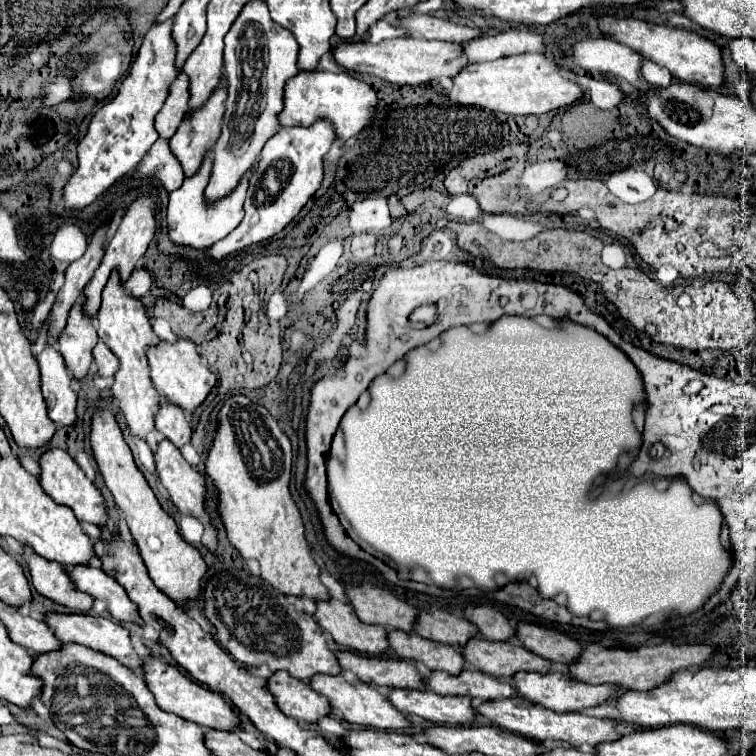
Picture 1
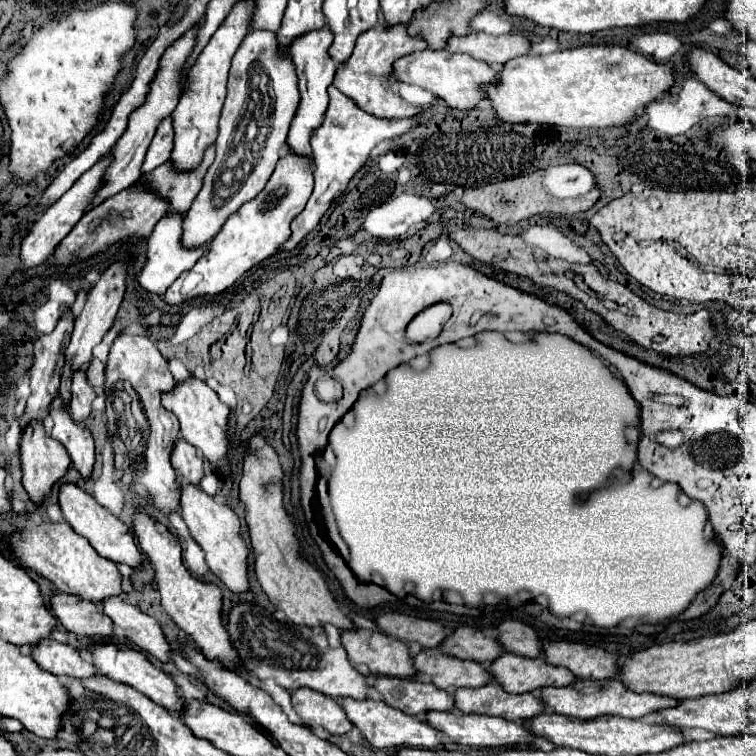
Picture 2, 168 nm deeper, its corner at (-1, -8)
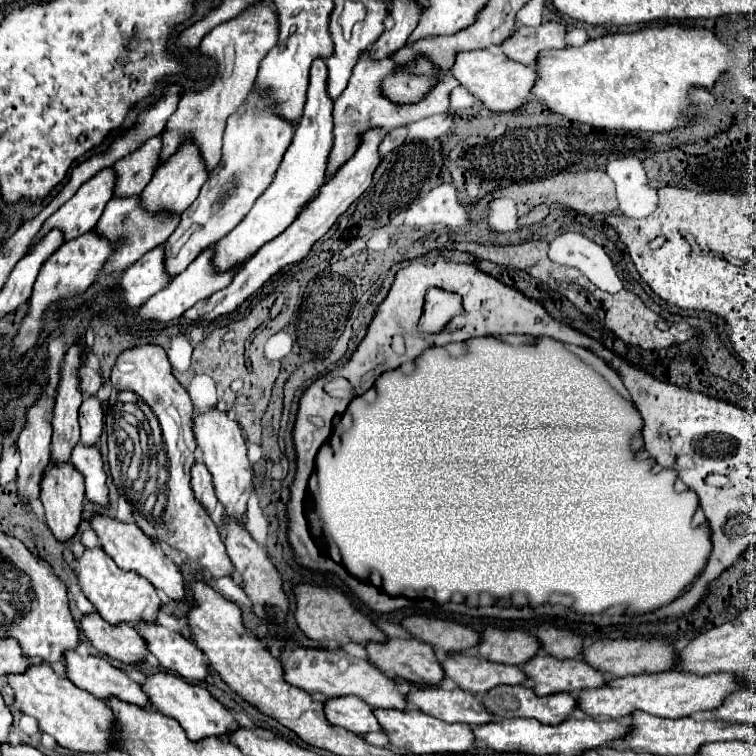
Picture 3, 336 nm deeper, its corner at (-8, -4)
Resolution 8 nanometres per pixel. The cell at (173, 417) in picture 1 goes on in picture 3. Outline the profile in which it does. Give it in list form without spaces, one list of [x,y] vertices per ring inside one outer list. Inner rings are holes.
[[[196,460],[190,474],[192,474],[192,490],[194,490],[196,498],[204,504],[204,508],[208,512],[212,512],[218,498],[214,494],[214,486],[212,486],[212,478],[208,474],[208,468],[200,460]]]

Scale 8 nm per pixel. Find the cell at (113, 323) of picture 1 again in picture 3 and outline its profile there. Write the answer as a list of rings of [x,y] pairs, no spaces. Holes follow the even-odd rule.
[[[138,344],[132,348],[126,348],[112,368],[110,382],[114,386],[114,394],[118,390],[134,390],[156,414],[160,428],[162,428],[162,442],[166,446],[168,456],[168,482],[166,482],[166,506],[160,516],[160,520],[144,518],[142,528],[150,536],[158,536],[174,550],[184,552],[190,560],[194,560],[200,568],[210,570],[212,578],[230,576],[232,574],[232,562],[224,550],[222,538],[214,522],[210,520],[206,508],[196,500],[194,490],[190,486],[190,466],[194,462],[194,434],[192,434],[192,416],[194,408],[190,402],[190,396],[186,388],[174,378],[170,360],[166,356],[166,350],[158,344]]]

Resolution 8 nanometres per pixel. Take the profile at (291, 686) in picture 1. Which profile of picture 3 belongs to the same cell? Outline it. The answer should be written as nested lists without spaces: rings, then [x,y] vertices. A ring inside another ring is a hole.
[[[356,696],[328,698],[324,702],[324,714],[334,726],[342,726],[354,734],[380,730],[378,722],[372,714],[372,708]]]

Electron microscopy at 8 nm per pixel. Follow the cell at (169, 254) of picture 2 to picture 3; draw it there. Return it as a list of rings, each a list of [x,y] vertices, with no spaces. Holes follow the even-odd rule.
[[[164,244],[146,252],[138,262],[134,262],[120,278],[124,298],[128,306],[142,306],[158,290],[164,290],[172,276],[164,270],[166,254]]]

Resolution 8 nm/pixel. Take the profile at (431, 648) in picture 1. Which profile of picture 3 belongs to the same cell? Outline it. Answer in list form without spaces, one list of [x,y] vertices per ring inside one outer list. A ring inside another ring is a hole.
[[[454,654],[442,662],[444,674],[452,678],[462,690],[482,694],[498,684],[524,684],[520,666],[506,666],[484,660],[476,654]]]

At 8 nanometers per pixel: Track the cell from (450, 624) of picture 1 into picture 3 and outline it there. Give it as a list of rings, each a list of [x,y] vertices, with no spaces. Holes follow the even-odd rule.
[[[488,626],[480,632],[480,642],[476,646],[478,656],[500,662],[500,664],[524,664],[540,648],[538,640],[532,634],[520,630],[502,630]]]

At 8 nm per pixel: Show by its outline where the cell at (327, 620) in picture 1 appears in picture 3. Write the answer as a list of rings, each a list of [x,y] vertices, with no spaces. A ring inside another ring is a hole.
[[[388,638],[386,642],[368,642],[366,652],[368,652],[368,660],[390,678],[402,678],[402,680],[408,680],[418,686],[434,686],[444,676],[442,666],[438,664],[438,660],[434,656],[434,650],[428,644],[418,642],[416,638],[408,638],[408,640]]]

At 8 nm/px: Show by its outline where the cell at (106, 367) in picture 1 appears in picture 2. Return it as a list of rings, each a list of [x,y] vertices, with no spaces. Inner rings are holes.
[[[93,358],[91,360],[91,364],[87,366],[87,382],[95,388],[95,386],[101,386],[103,382],[105,382],[105,366],[103,366],[103,362],[101,360],[97,360],[97,358]]]

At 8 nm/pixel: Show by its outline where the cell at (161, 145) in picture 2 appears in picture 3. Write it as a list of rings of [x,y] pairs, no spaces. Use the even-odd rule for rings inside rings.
[[[162,134],[150,138],[140,150],[118,160],[114,164],[118,174],[114,196],[140,194],[140,190],[144,190],[144,186],[150,182],[152,174],[160,164],[160,152],[162,152]]]

